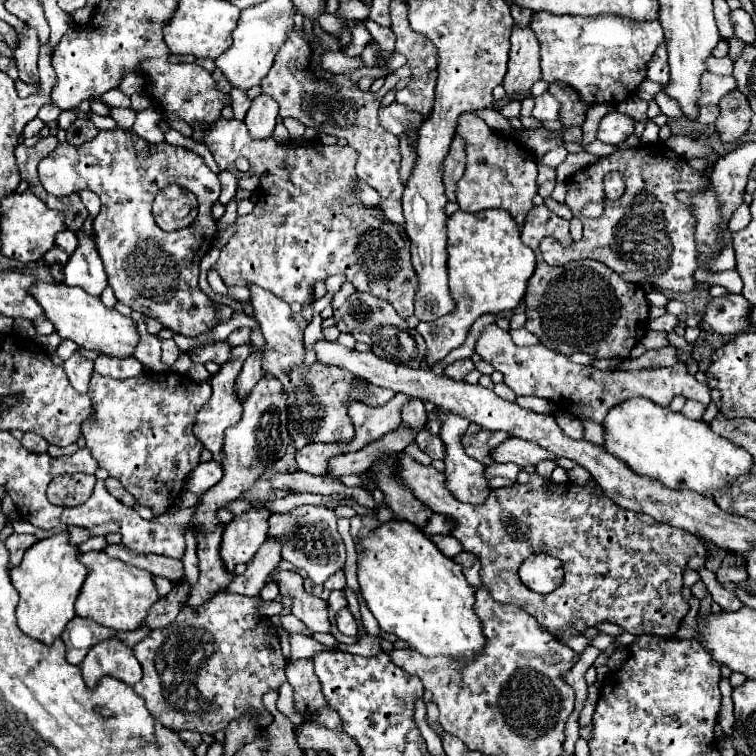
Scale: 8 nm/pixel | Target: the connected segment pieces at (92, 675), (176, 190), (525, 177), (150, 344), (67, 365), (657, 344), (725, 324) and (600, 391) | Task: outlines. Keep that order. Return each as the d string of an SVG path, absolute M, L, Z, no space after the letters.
M108 638L92 646L86 658L82 660L80 668L84 682L90 688L96 688L100 678L104 676L122 680L128 686L134 686L142 678L142 668L136 656L132 654L132 648L128 648L116 638Z
M166 186L154 200L156 224L162 230L178 230L190 226L198 214L196 196L180 186Z
M474 112L460 114L458 134L466 140L466 172L458 182L458 206L466 212L478 212L486 208L504 208L512 214L518 226L524 224L528 210L534 206L532 198L536 186L538 168L530 151L512 138L502 138Z
M141 319L137 322L137 329L140 334L140 341L135 349L134 357L148 371L165 372L169 367L161 362L161 340L156 335L151 335L146 331L146 319Z
M74 352L64 362L64 372L66 372L70 384L74 386L74 390L84 394L84 392L88 392L88 382L90 382L90 376L94 372L94 362L84 358L80 352Z
M648 330L646 336L640 340L648 350L660 350L664 346L668 346L668 340L666 340L666 334L664 332L652 332Z
M726 294L722 298L712 298L706 304L706 314L700 320L700 328L716 334L738 334L750 330L750 304L742 294Z
M488 324L482 330L482 336L476 344L476 352L494 366L494 370L504 374L504 384L514 390L516 396L538 396L556 406L562 406L562 412L572 416L600 422L608 414L608 410L624 400L642 396L650 398L660 406L668 406L674 396L684 396L686 400L696 400L704 406L710 404L710 388L700 384L688 370L684 362L678 362L670 368L658 370L634 370L634 372L602 372L592 366L582 366L570 362L568 356L546 348L544 344L520 348L512 342L510 334L500 330L496 324Z

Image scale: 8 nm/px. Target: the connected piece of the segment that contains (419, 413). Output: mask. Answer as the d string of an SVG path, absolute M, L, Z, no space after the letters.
M412 398L412 402L406 402L406 404L404 404L404 410L402 410L402 422L406 422L408 426L424 428L426 418L428 418L428 416L426 416L426 410L424 410L422 400Z

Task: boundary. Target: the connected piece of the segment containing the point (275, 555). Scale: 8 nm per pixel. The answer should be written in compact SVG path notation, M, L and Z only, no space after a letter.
M266 540L266 544L256 552L256 556L246 564L246 572L236 574L232 586L226 586L226 590L244 596L258 596L266 584L266 578L278 566L280 560L280 544Z

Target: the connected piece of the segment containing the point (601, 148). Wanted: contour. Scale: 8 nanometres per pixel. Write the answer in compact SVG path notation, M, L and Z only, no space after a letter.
M594 140L594 142L586 144L584 150L590 152L590 154L596 154L596 156L608 156L608 154L612 154L612 152L616 150L616 146L612 146L612 144L604 144L604 142L600 142L600 140Z

